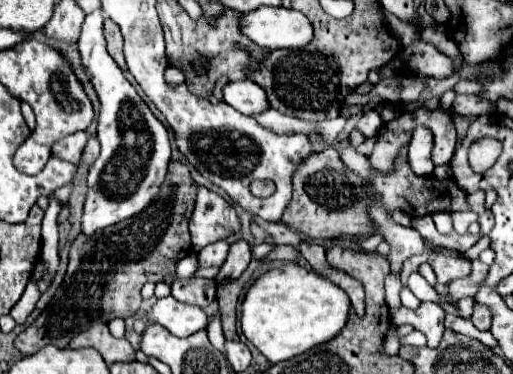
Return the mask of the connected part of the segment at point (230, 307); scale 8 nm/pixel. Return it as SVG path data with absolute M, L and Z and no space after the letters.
M252 261L248 265L248 269L234 281L224 281L222 285L218 285L218 303L220 303L220 317L222 317L222 329L224 329L224 337L230 341L238 341L238 333L236 333L236 305L238 305L238 297L246 285L246 281L250 279L252 271L258 267L258 261Z

